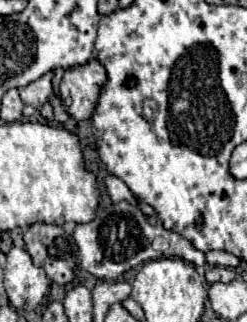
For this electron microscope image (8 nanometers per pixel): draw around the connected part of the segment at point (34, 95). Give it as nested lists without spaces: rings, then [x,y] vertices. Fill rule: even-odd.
[[[52,73],[42,75],[38,81],[32,81],[30,85],[26,85],[26,87],[20,89],[20,99],[26,105],[34,103],[32,107],[36,107],[36,109],[42,107],[52,97],[52,83],[50,81],[52,81]]]

